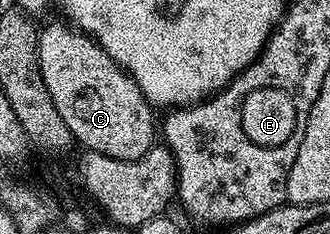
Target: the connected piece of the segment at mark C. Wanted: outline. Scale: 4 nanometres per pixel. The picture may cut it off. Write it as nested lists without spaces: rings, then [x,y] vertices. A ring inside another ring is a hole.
[[[60,22],[50,23],[38,34],[40,71],[50,92],[50,100],[54,100],[54,108],[58,108],[62,120],[66,120],[66,128],[70,128],[73,139],[79,145],[81,142],[81,147],[118,160],[138,160],[158,138],[157,123],[156,126],[152,123],[153,107],[144,99],[133,78],[93,38],[88,37],[82,30]]]

